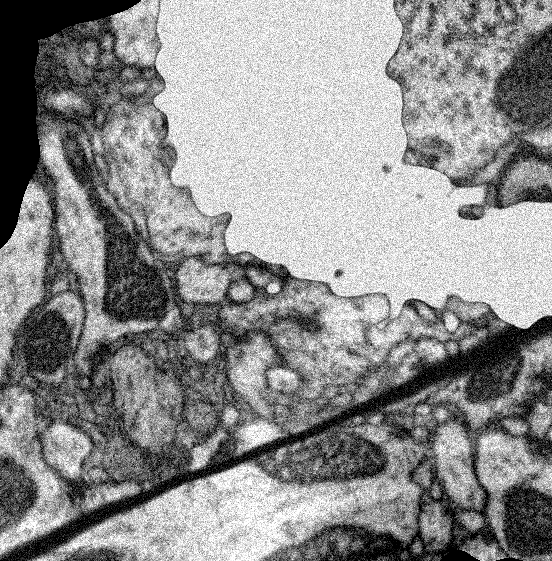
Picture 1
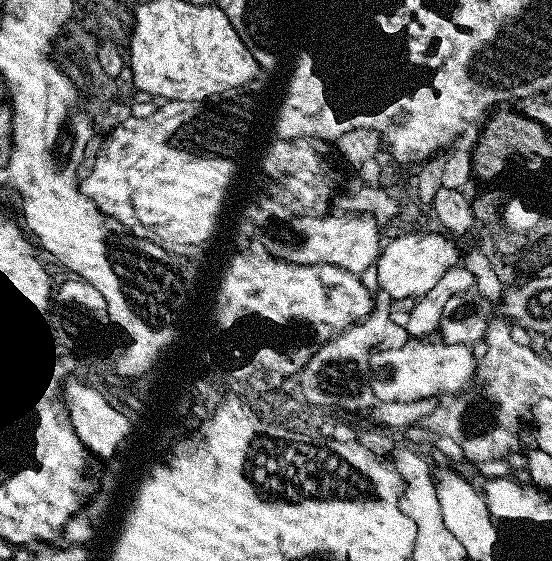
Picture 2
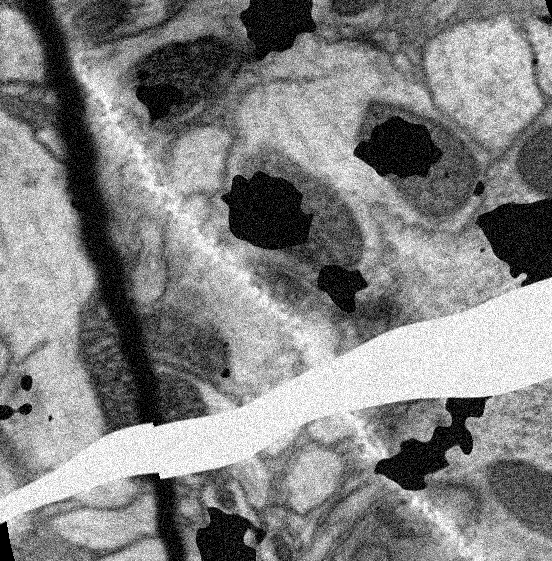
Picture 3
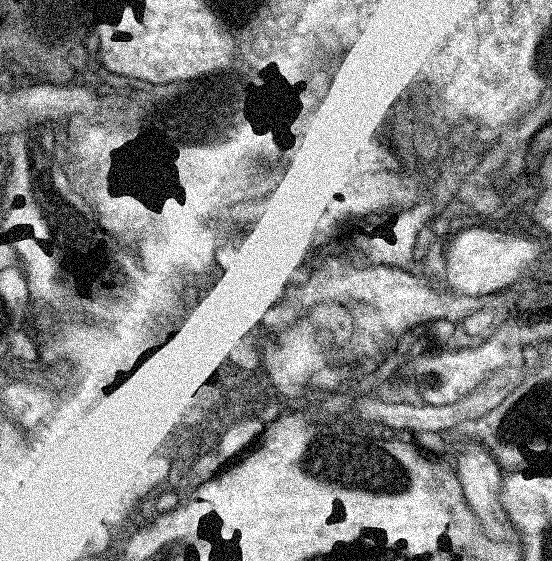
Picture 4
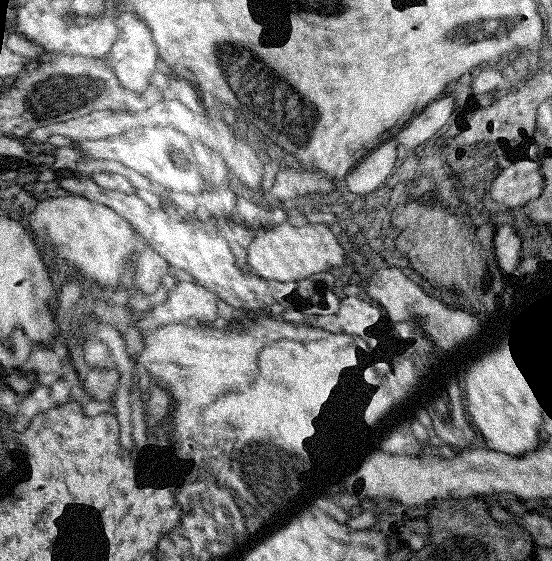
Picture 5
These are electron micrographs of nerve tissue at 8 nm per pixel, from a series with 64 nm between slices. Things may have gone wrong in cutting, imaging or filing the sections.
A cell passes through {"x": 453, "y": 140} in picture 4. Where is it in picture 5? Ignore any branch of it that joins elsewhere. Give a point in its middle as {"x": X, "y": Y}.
{"x": 93, "y": 407}

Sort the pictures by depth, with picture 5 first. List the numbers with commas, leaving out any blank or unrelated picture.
5, 4, 1, 2, 3

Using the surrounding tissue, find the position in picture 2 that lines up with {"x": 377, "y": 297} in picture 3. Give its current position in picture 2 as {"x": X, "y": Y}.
{"x": 318, "y": 169}

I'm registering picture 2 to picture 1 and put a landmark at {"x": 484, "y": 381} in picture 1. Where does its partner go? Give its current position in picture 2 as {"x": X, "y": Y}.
{"x": 475, "y": 422}

